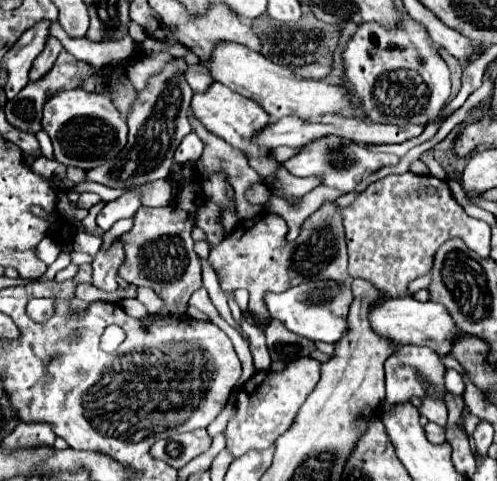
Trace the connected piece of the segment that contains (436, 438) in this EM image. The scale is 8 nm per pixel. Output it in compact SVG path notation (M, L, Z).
M429 422L424 427L424 431L427 439L433 444L441 444L446 441L444 429L441 429L436 423Z

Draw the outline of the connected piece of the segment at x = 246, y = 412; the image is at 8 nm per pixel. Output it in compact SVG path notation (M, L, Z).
M301 357L289 363L289 367L281 373L257 371L237 395L237 413L225 429L227 449L235 457L241 457L249 449L267 449L279 435L283 435L291 427L307 395L315 389L319 381L319 367L319 361Z

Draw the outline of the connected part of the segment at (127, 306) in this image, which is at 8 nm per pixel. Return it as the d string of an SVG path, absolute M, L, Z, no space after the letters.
M123 299L123 301L121 301L121 307L123 307L123 311L125 311L127 315L139 317L139 319L147 313L145 305L143 305L139 299Z

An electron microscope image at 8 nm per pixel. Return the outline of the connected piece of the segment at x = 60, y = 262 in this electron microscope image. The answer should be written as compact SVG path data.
M61 252L55 262L47 268L46 272L41 277L39 277L39 279L32 280L32 283L35 281L49 281L51 279L54 279L55 275L60 270L70 265L70 263L70 253Z

